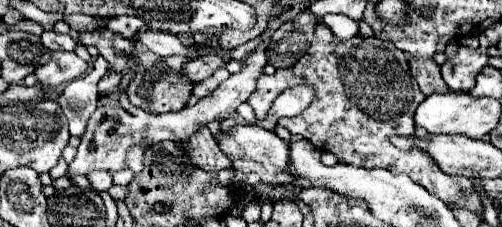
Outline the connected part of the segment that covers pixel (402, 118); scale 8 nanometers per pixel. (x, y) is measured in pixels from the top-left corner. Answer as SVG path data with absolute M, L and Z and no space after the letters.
M324 23L314 29L314 41L306 55L288 69L276 69L274 75L260 75L254 93L248 97L256 119L264 119L272 101L288 87L306 83L316 85L316 97L312 109L306 109L300 117L280 119L278 125L290 133L298 133L322 151L330 151L338 157L338 163L356 165L364 169L388 169L394 175L408 175L444 203L456 203L472 211L482 209L480 195L476 193L468 177L446 175L428 153L410 149L408 153L396 149L390 137L416 135L414 111L426 99L414 77L408 71L408 57L396 49L392 41L380 41L378 37L354 35L352 39L338 41Z

